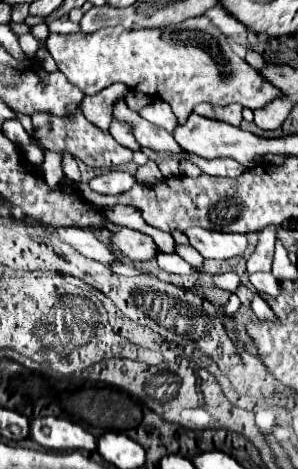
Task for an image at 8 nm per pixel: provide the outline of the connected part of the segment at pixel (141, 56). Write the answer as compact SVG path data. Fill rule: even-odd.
M206 16L190 18L168 30L124 30L122 26L114 26L92 34L50 34L46 46L58 70L84 94L96 94L114 82L122 82L132 90L172 104L180 124L186 122L192 108L200 102L222 106L236 102L256 110L282 94L230 50L226 36ZM146 34L152 34L148 42Z

